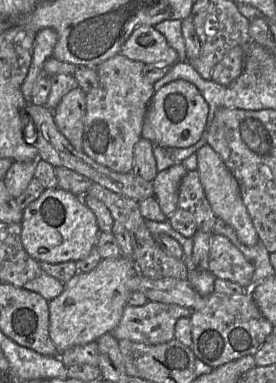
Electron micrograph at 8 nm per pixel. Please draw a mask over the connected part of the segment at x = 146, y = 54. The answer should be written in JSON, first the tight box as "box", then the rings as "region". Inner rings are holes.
{"box":[120,26,179,66],"region":[[[153,26],[136,28],[122,46],[120,54],[146,65],[173,66],[179,62],[177,52]]]}

